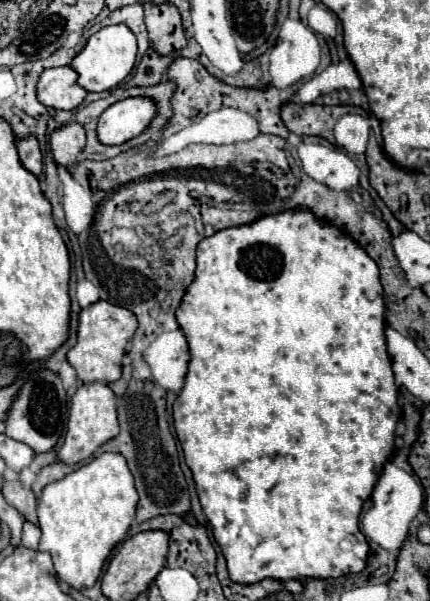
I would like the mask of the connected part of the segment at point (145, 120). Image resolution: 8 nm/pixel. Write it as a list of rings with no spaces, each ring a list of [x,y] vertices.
[[[129,97],[105,109],[97,123],[97,139],[103,145],[121,145],[141,135],[155,117],[155,103],[143,97]]]

